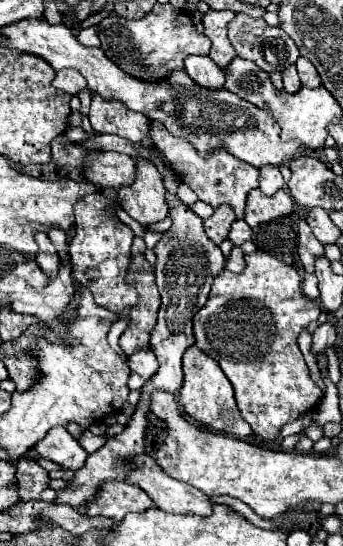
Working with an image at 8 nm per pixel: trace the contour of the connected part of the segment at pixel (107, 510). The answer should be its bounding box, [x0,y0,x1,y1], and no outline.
[87,482,155,522]

